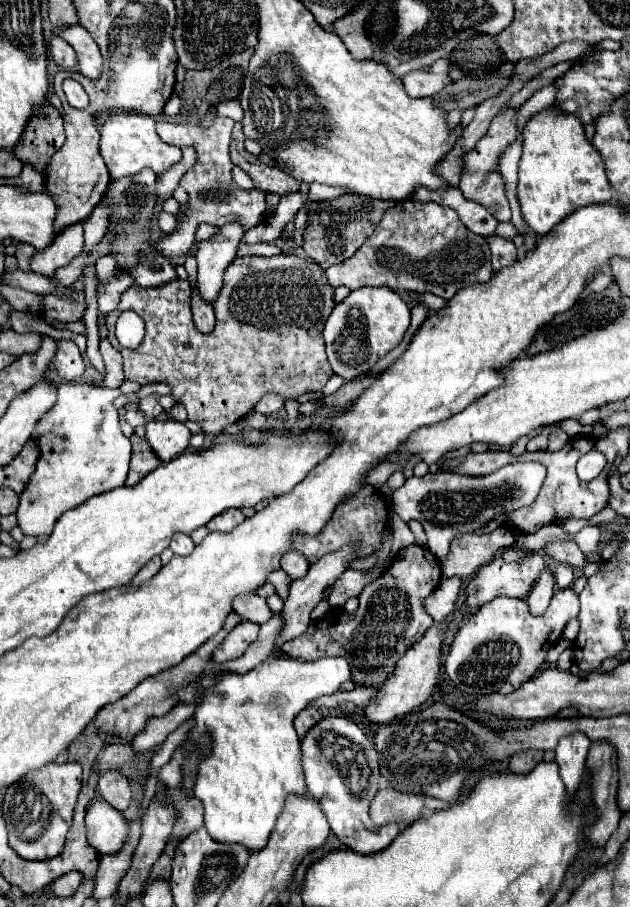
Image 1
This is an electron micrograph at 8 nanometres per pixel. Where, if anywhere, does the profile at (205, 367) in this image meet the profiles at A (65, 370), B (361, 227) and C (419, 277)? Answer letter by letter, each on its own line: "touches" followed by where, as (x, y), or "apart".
A: apart
B: touches (316, 263)
C: touches (327, 280)

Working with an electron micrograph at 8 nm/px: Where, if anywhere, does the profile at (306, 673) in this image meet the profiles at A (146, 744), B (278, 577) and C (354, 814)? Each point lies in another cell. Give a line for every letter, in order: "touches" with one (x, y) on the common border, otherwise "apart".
A: touches (188, 703)
B: apart
C: touches (301, 765)

